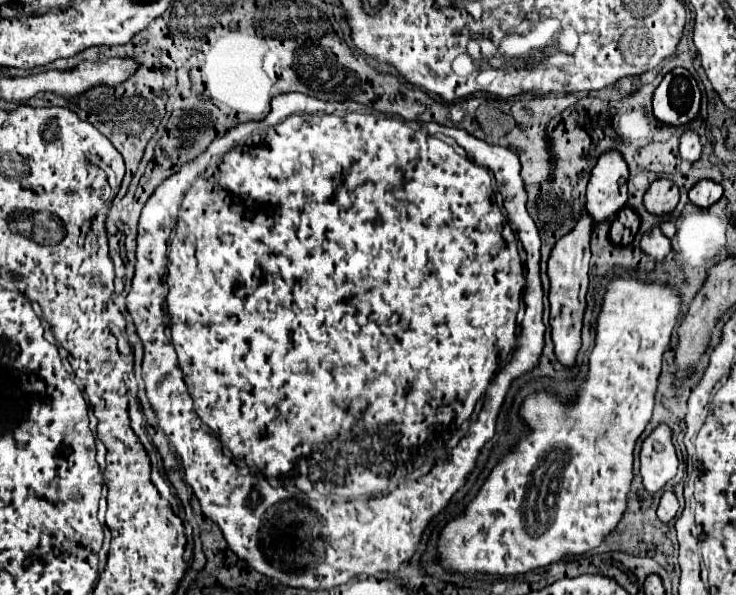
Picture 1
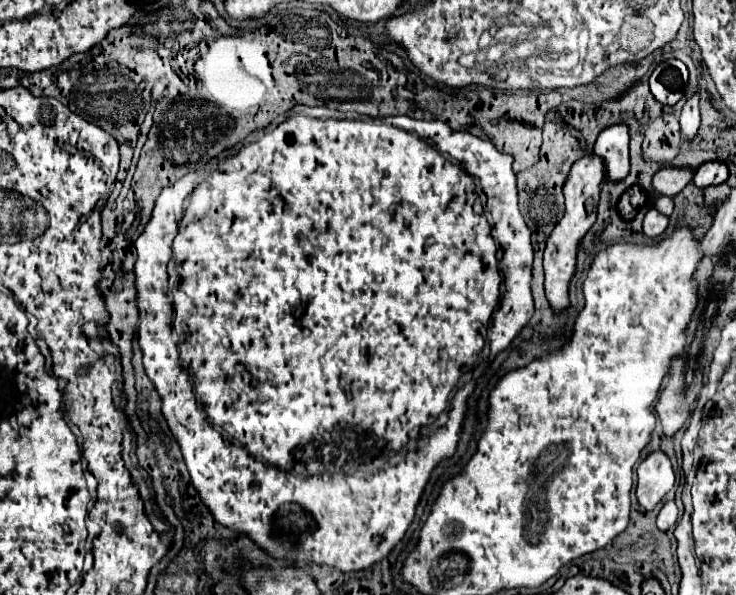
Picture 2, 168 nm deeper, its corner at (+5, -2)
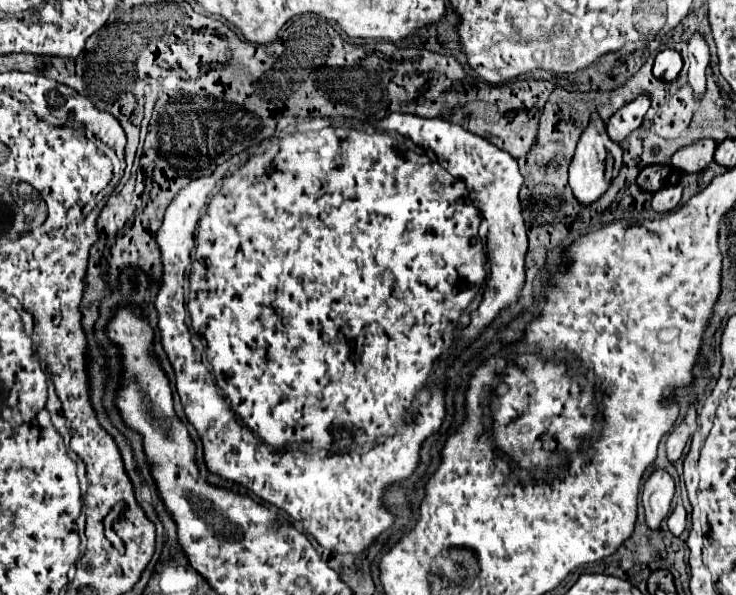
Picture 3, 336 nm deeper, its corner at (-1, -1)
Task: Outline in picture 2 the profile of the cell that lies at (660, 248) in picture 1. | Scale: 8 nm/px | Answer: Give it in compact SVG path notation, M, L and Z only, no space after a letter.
M651 206L645 214L645 220L643 220L643 232L649 236L649 238L657 238L665 232L667 228L667 222L669 222L669 216L661 214L655 206Z

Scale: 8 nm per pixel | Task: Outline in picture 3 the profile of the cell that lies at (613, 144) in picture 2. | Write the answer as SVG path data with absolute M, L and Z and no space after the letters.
M641 95L635 101L623 105L609 121L607 121L607 135L611 135L611 141L623 147L627 137L641 127L641 121L649 109L649 97Z

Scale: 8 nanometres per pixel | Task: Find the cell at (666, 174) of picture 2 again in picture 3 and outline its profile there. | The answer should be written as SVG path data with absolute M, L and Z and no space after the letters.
M701 139L689 147L679 149L671 157L669 165L675 165L675 169L679 169L681 173L699 173L713 161L715 147L717 143L713 139Z

